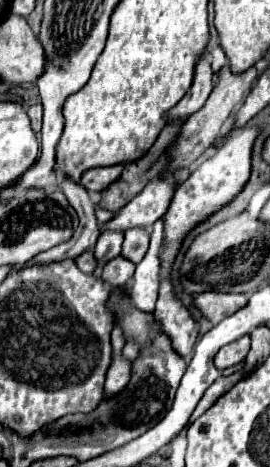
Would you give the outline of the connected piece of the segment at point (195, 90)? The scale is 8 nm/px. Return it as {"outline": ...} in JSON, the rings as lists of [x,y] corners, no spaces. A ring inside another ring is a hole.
{"outline":[[[204,54],[204,56],[200,56],[200,60],[198,60],[198,64],[196,64],[196,74],[194,74],[194,82],[192,82],[190,90],[188,90],[186,96],[168,112],[166,124],[172,124],[172,122],[178,120],[178,118],[182,120],[182,116],[188,118],[188,116],[192,116],[194,112],[198,112],[198,110],[206,104],[210,92],[212,92],[212,68],[210,68],[208,56]]]}

